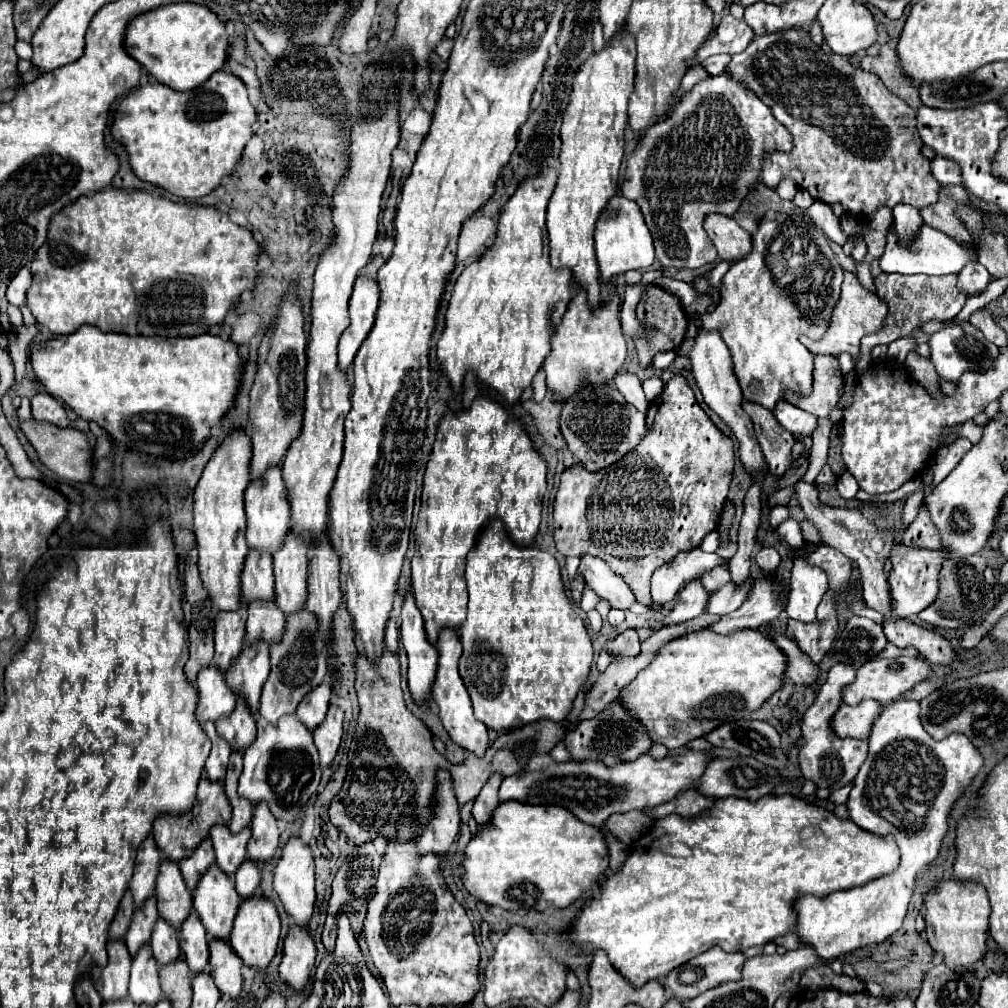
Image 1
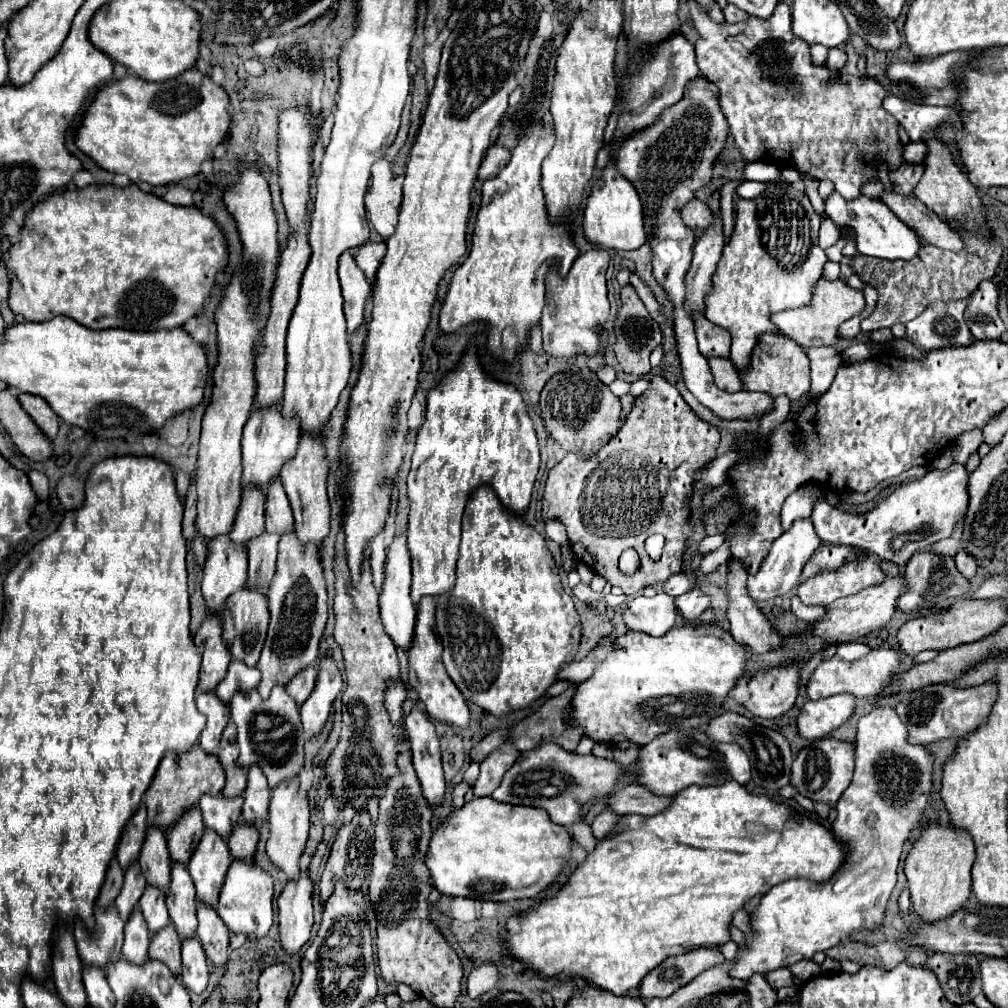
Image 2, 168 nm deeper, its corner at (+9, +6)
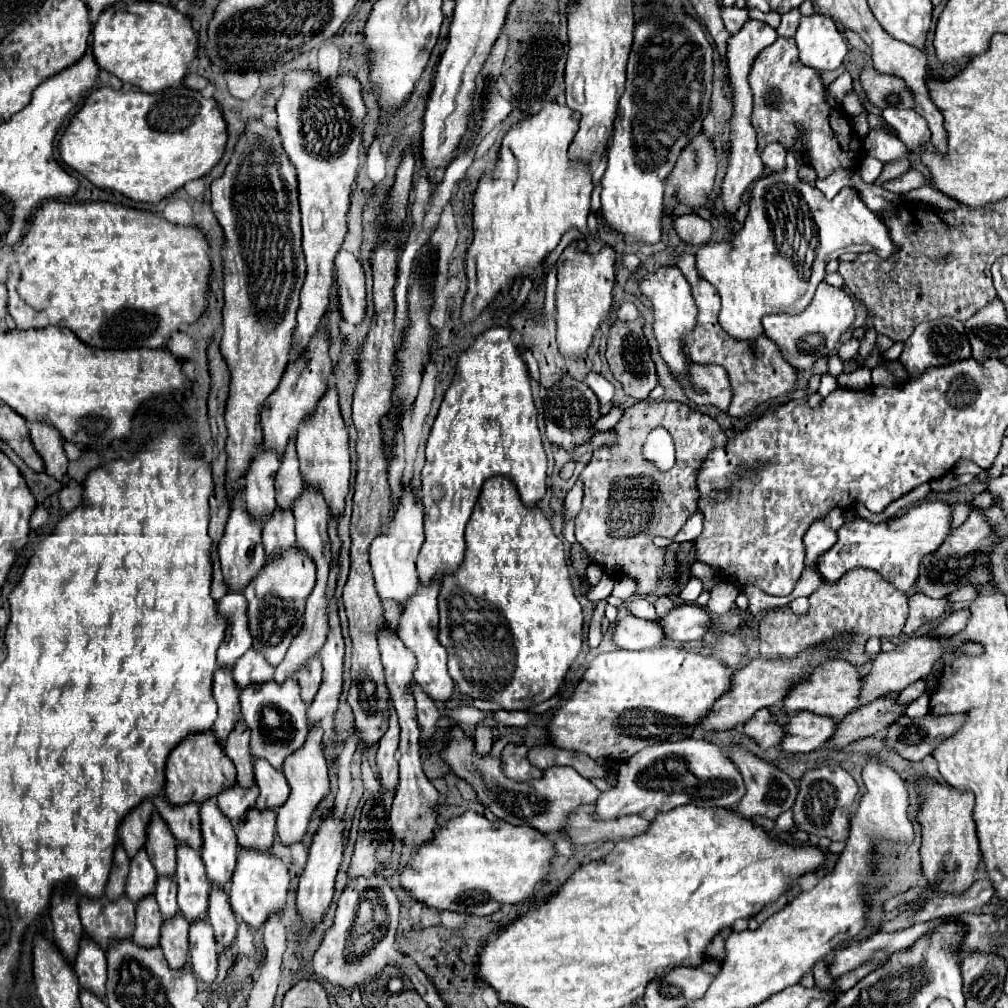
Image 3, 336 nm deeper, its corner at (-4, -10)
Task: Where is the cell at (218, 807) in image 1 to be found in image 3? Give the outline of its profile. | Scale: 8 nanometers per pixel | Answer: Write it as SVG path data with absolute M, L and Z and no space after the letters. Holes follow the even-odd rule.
M210 732L206 736L198 736L198 740L186 740L174 756L170 756L166 764L166 792L164 798L172 806L184 806L184 804L202 804L214 796L218 796L222 790L232 788L236 784L236 768L232 760L224 754L222 746L214 740Z

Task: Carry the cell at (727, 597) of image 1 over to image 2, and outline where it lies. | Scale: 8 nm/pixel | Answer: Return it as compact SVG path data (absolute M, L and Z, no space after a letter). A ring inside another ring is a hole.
M693 588L693 590L677 596L675 604L677 604L677 612L687 622L693 622L707 610L707 606L711 604L711 598L707 594L703 594L699 588Z

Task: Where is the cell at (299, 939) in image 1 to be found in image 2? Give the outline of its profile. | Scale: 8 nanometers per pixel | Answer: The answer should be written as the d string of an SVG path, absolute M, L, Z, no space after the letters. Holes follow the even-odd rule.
M303 866L301 876L287 882L279 896L279 932L281 944L289 954L297 954L309 940L313 926L313 884Z

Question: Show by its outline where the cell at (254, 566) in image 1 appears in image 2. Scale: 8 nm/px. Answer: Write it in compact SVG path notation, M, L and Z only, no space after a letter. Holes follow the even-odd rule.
M245 492L241 496L241 504L237 508L239 512L235 514L233 528L231 528L231 538L233 542L247 544L251 538L259 536L265 530L265 494L263 492Z

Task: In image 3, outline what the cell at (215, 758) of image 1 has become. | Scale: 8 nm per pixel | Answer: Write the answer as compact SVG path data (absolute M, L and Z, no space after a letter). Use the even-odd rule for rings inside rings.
M220 668L214 672L214 686L212 686L214 700L218 704L218 724L214 724L214 738L224 744L230 732L234 730L236 722L240 720L240 690L234 684L232 670L222 672Z

